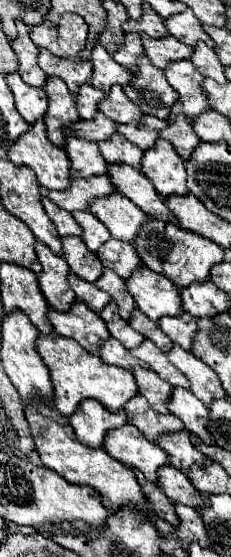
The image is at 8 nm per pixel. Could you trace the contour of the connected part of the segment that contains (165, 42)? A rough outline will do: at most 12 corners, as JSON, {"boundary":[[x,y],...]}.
{"boundary":[[141,35],[149,61],[165,69],[171,61],[189,59],[191,47],[171,35]]}

